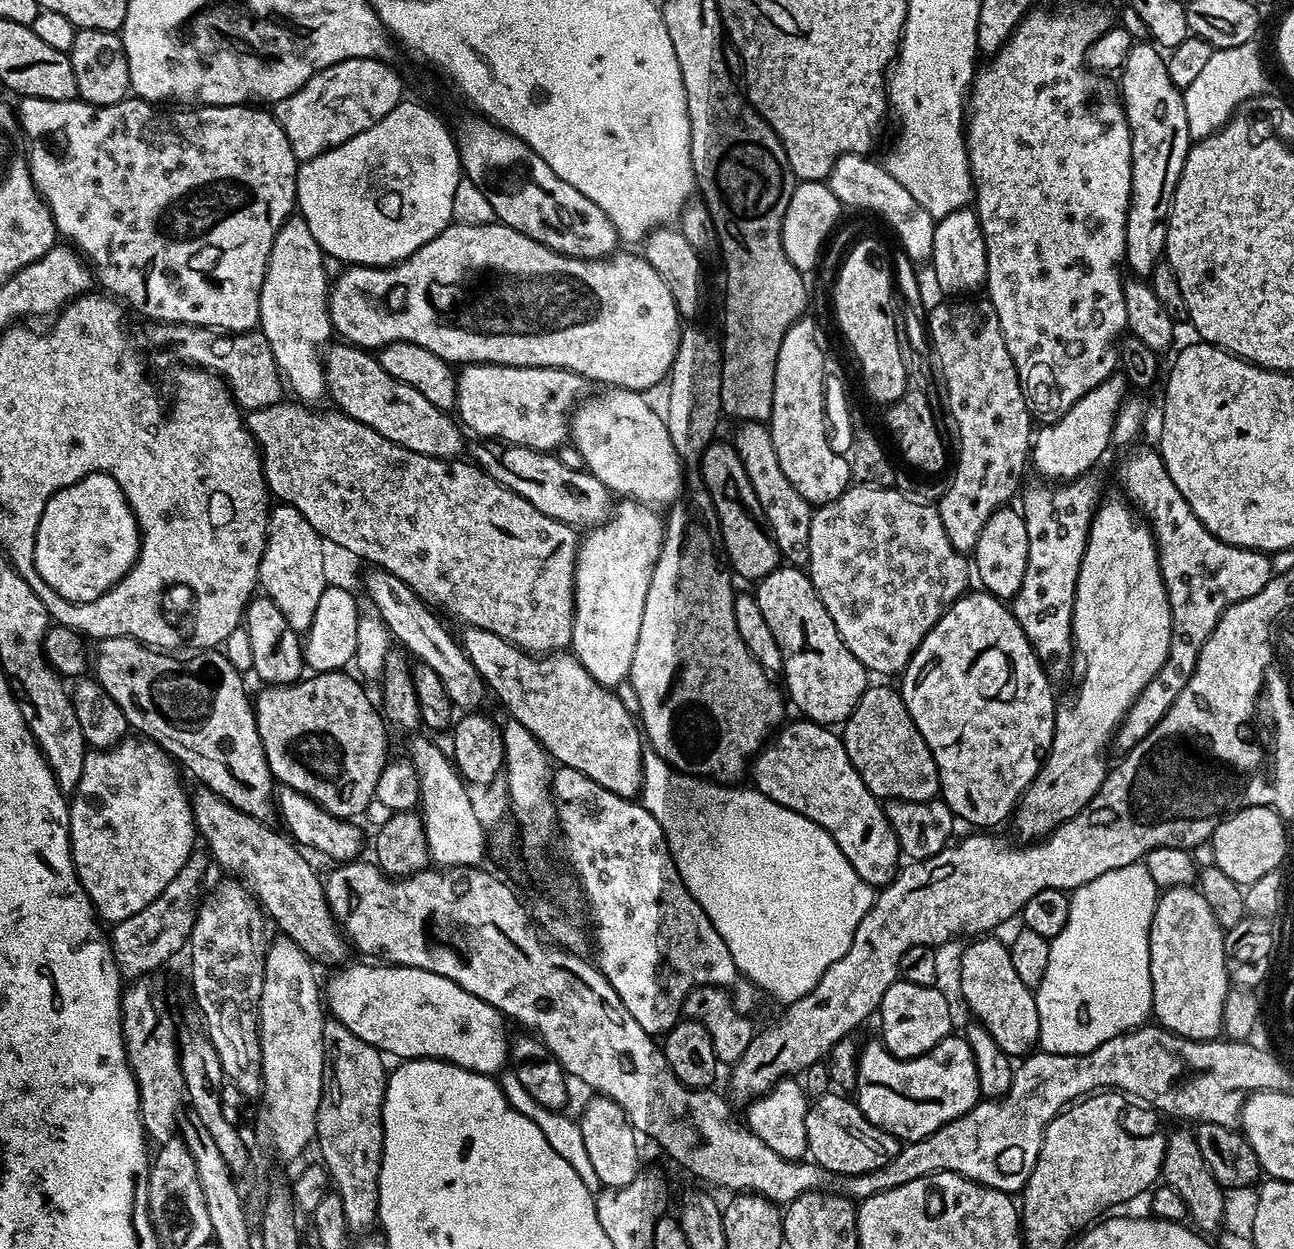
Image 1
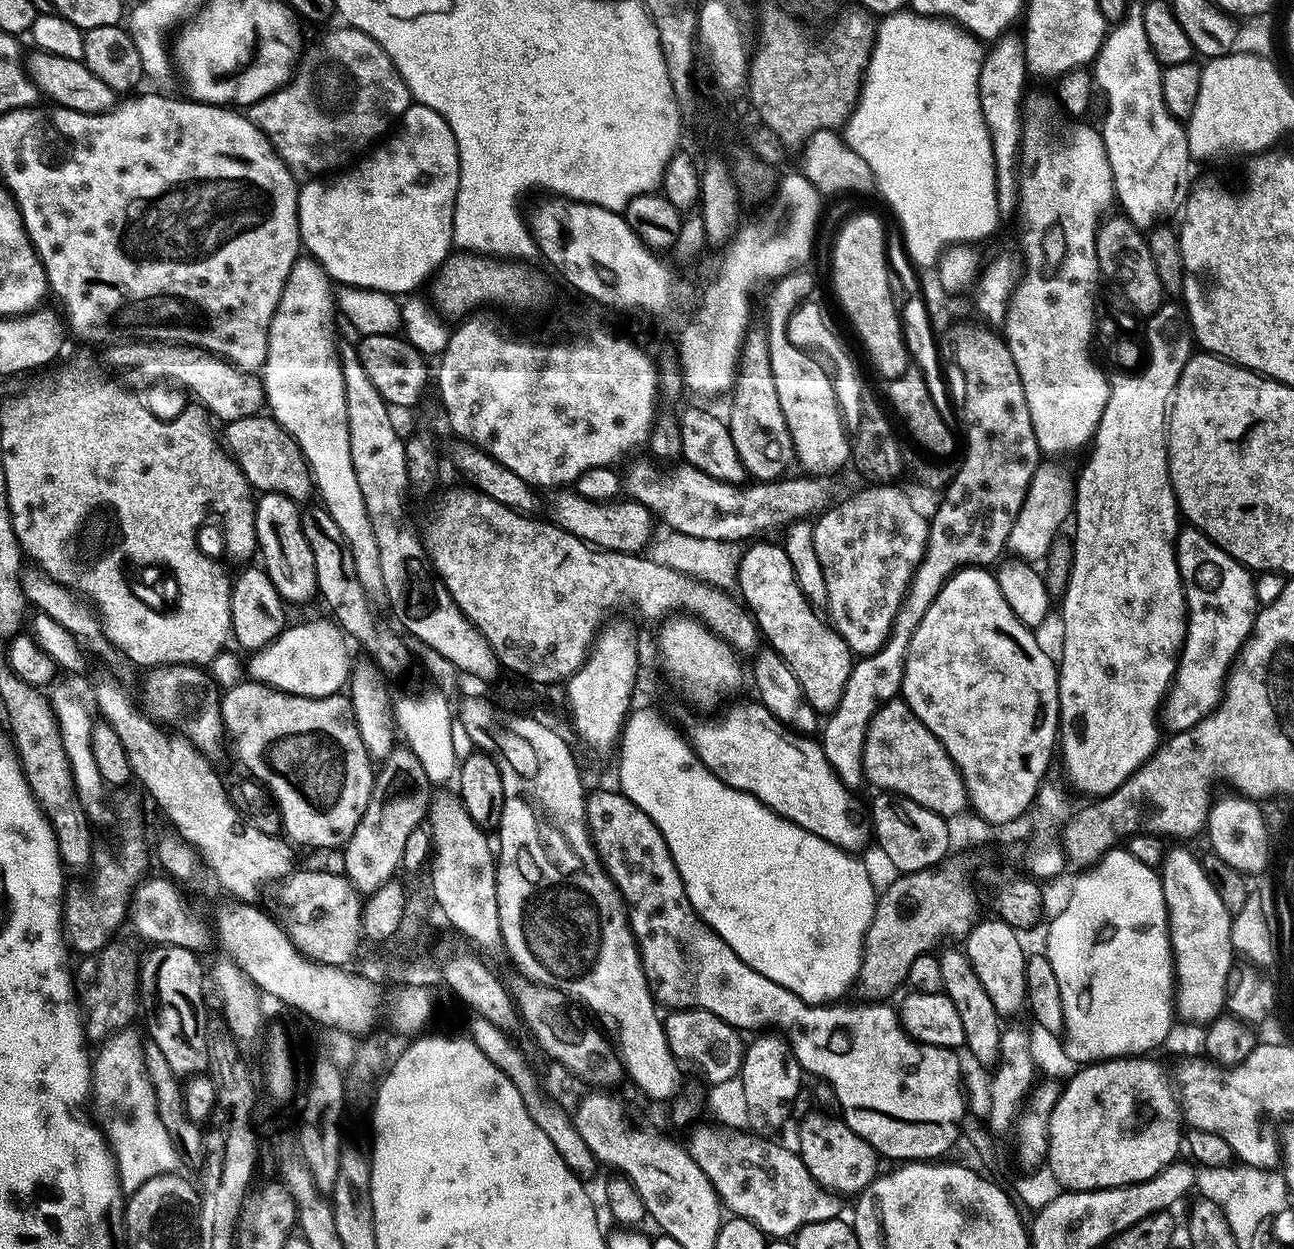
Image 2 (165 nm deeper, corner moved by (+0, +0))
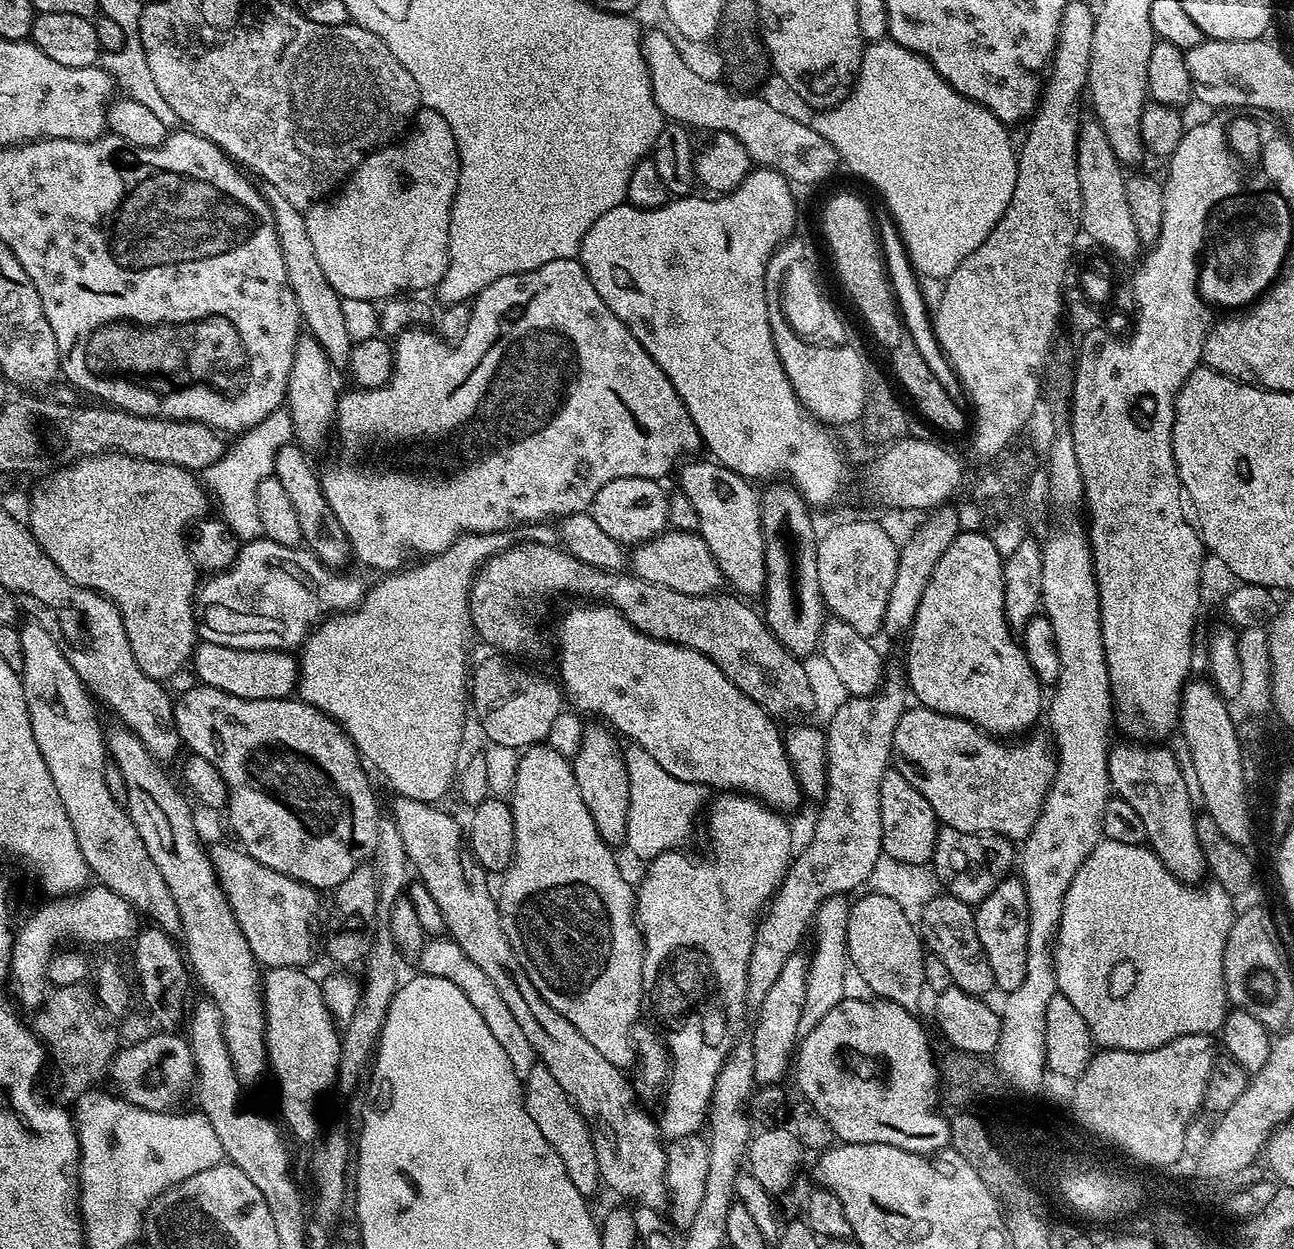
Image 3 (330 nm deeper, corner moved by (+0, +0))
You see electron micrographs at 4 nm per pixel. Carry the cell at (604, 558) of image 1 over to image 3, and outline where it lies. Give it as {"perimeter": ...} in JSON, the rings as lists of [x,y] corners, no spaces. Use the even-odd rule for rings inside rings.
{"perimeter":[[[600,722],[583,729],[580,748],[572,760],[574,778],[578,778],[578,790],[594,826],[598,826],[600,838],[610,846],[623,845],[628,839],[628,815],[630,814],[630,774],[626,770],[624,748],[617,733]]]}

